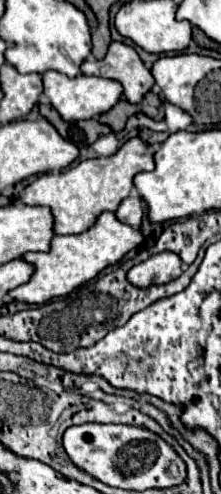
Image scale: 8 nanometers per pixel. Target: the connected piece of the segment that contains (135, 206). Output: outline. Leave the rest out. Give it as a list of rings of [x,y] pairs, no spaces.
[[[128,197],[128,199],[124,199],[114,215],[118,217],[118,221],[122,221],[122,223],[134,227],[134,229],[140,229],[140,221],[144,217],[142,199],[140,197]]]

